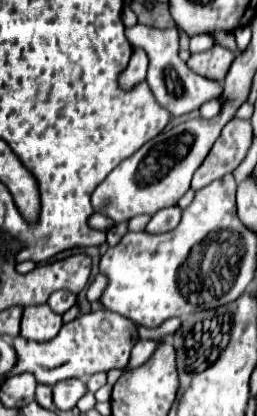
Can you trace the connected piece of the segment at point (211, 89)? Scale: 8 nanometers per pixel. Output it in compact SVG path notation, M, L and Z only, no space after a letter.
M134 25L126 29L126 37L132 47L140 47L148 53L150 67L148 67L148 85L160 105L164 105L174 117L200 109L202 103L220 95L220 83L200 77L188 69L188 65L178 57L178 27L172 29L152 29L146 25Z

